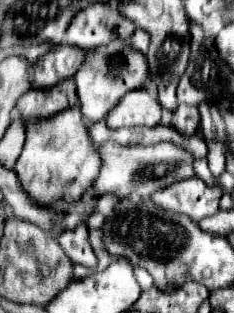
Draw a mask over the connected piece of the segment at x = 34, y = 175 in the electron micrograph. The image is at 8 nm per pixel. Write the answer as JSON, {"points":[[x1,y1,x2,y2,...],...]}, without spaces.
{"points":[[80,105,64,109,50,119,38,119,36,123,28,123,26,143,16,163,16,173,22,181,22,187,30,193,30,197,42,205,50,205,58,199,78,201,100,175,102,159,96,151,88,127,82,119]]}

